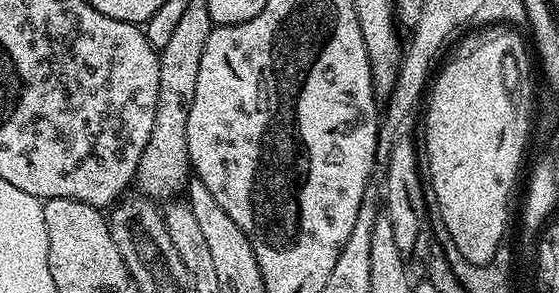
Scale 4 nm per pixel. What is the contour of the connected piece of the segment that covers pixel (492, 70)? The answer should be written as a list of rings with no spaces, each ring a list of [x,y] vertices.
[[[485,25],[480,28],[482,31],[473,31],[470,30],[465,40],[462,41],[461,44],[458,45],[457,48],[453,51],[453,56],[450,57],[449,60],[446,61],[445,64],[442,62],[440,64],[439,70],[436,72],[435,78],[432,80],[431,86],[427,91],[427,102],[423,107],[423,123],[425,119],[425,147],[423,143],[423,159],[427,164],[427,183],[431,188],[431,195],[437,198],[437,207],[441,210],[441,220],[439,220],[440,226],[443,226],[449,230],[449,236],[451,237],[451,241],[455,241],[455,249],[459,249],[459,253],[463,253],[463,257],[467,257],[467,261],[471,261],[472,263],[492,263],[493,256],[497,254],[499,250],[499,244],[497,244],[497,239],[501,239],[505,235],[505,226],[509,223],[509,199],[508,195],[513,189],[513,180],[517,177],[517,170],[521,167],[521,158],[524,160],[527,155],[527,144],[529,142],[529,134],[531,130],[531,120],[529,121],[529,110],[533,107],[533,91],[535,92],[535,79],[534,76],[529,76],[529,55],[531,59],[531,51],[525,48],[525,43],[520,39],[519,36],[516,35],[514,28],[509,25]]]

